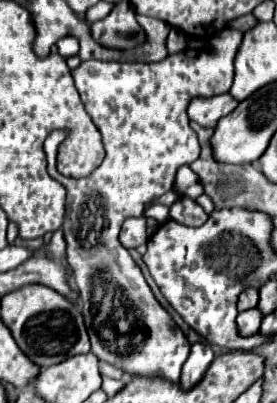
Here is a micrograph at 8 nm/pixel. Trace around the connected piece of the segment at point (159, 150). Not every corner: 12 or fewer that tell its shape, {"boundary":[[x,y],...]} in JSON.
{"boundary":[[242,33],[160,63],[72,69],[106,157],[66,187],[92,353],[178,383],[190,353],[118,241],[200,155],[190,97]]}

